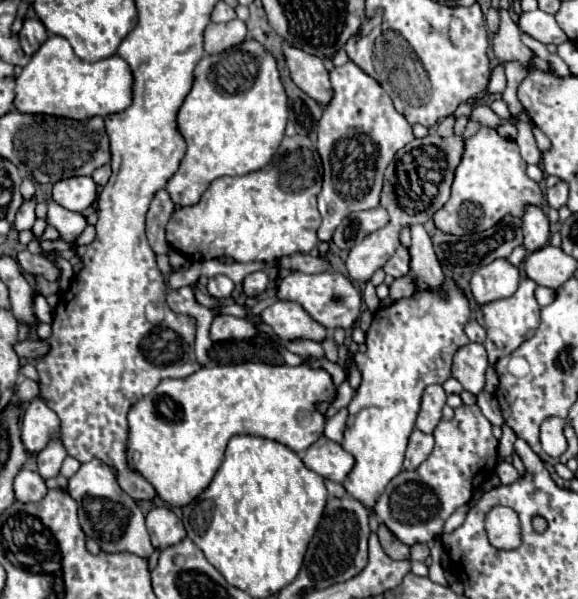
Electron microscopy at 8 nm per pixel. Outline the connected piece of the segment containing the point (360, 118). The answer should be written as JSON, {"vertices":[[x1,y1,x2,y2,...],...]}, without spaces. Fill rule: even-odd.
{"vertices":[[348,61,342,67,334,67,330,83,332,99,324,105,318,123,318,153,324,167,324,187,318,195,318,211,322,215,320,241,330,241,334,229,352,211,374,209,380,203,386,167,396,151,414,139,412,125,394,109,388,93,356,63]]}

